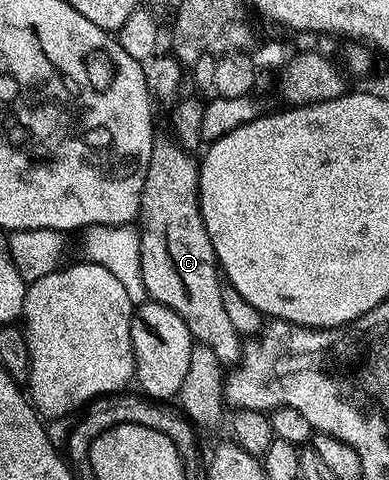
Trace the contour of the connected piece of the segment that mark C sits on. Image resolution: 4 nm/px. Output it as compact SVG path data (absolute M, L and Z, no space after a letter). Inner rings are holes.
M156 138L151 149L151 160L147 162L143 191L139 195L137 230L145 289L154 302L173 309L173 313L182 317L191 331L192 340L209 345L220 361L229 365L238 360L241 354L241 335L234 331L221 301L221 268L203 224L203 212L199 209L199 163L191 156L194 154L190 150L184 149L174 138L171 139Z

